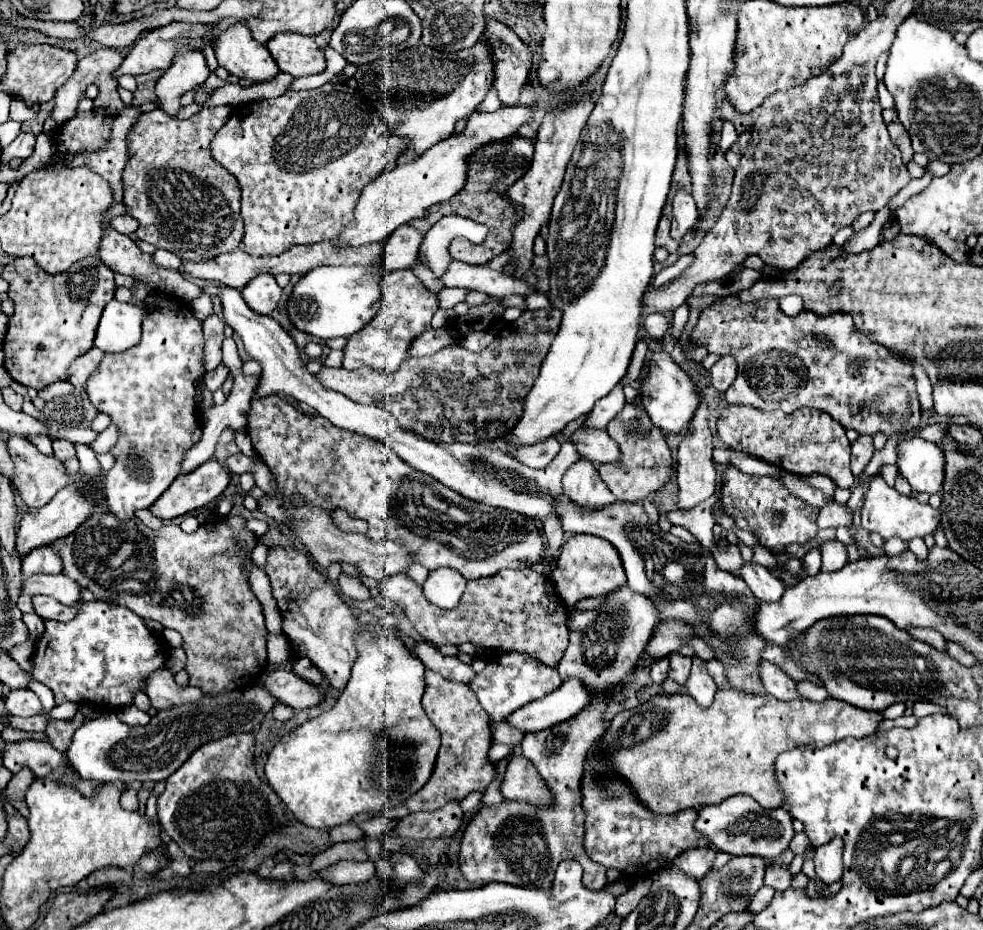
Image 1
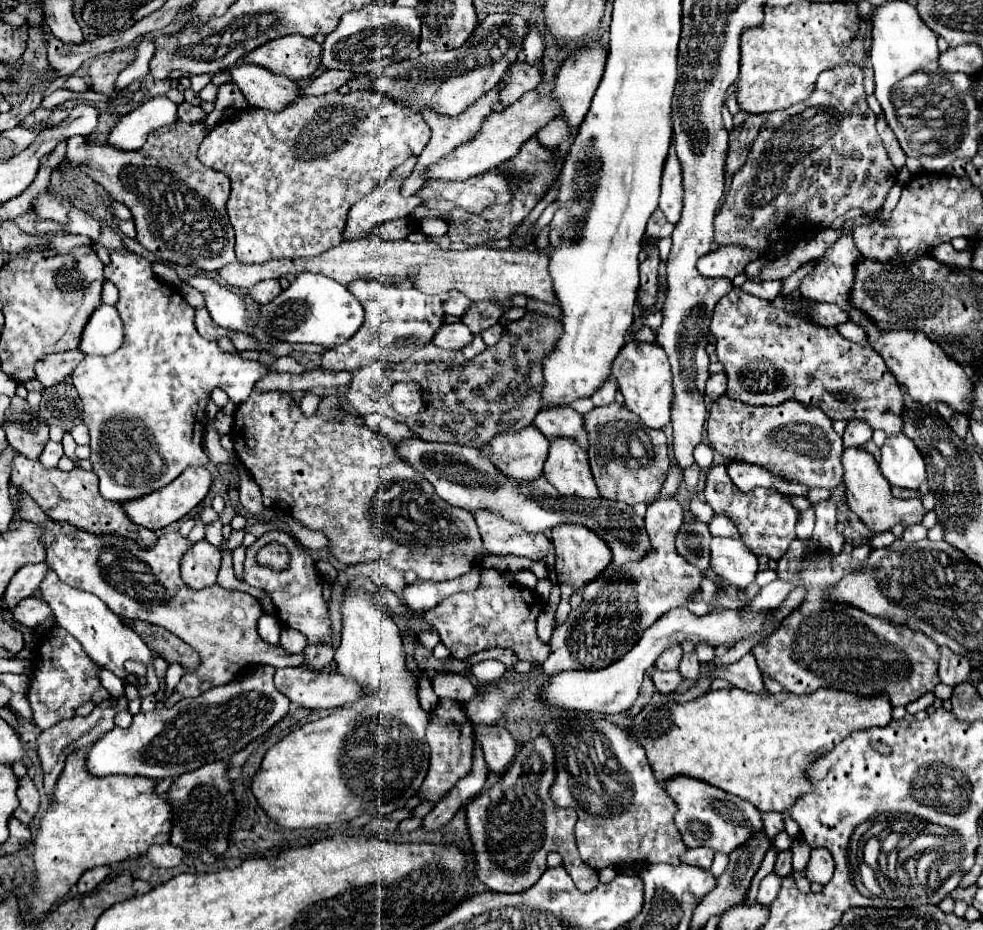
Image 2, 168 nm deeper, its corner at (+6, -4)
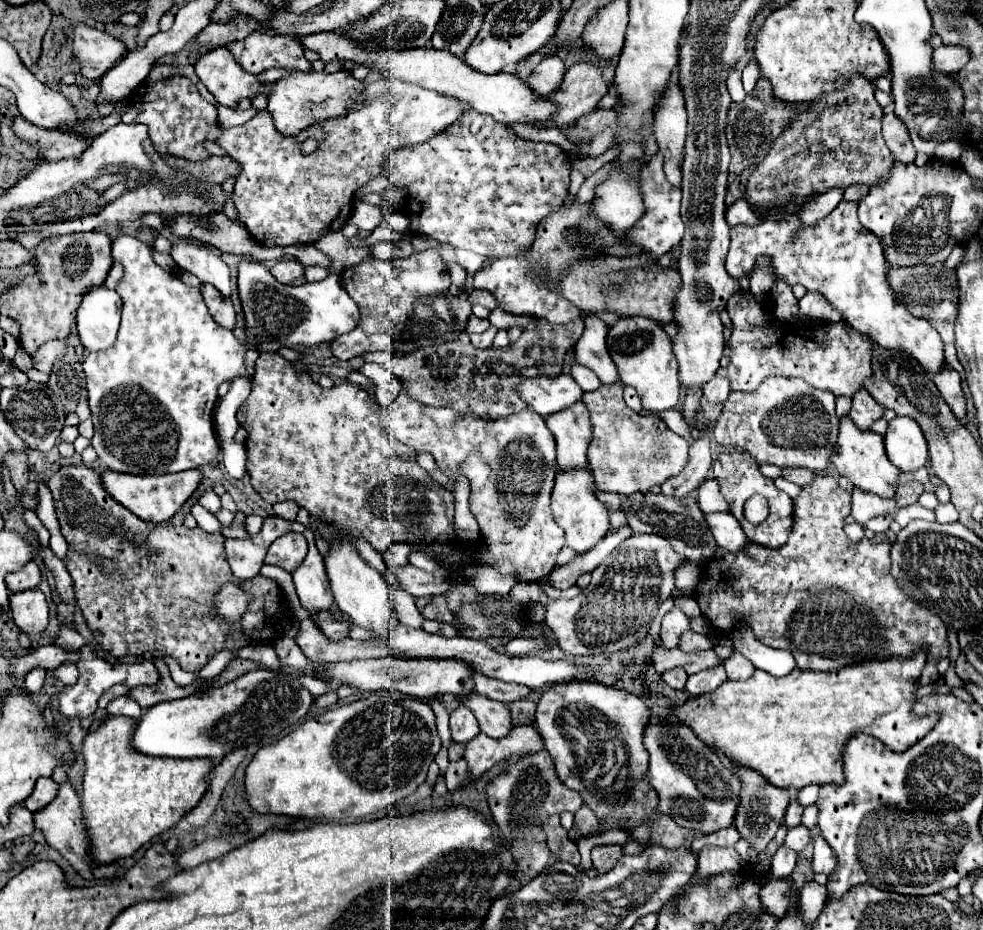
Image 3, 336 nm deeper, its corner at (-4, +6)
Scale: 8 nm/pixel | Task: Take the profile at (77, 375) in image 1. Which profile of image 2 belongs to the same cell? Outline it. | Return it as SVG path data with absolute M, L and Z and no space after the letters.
M73 349L73 351L63 351L63 353L57 353L57 355L49 355L47 359L37 361L35 379L39 379L39 383L43 387L57 385L67 375L73 373L73 369L77 367L77 363L83 357L85 357L85 353L81 349Z

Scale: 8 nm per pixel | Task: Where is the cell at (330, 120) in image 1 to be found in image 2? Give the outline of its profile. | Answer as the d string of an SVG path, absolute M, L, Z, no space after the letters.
M339 91L333 93L325 93L319 97L299 97L297 103L289 105L287 109L283 109L281 113L271 113L265 109L245 109L239 111L233 119L225 119L221 121L201 143L199 147L199 161L211 169L223 171L225 175L231 177L231 195L227 201L227 215L229 221L235 229L235 253L237 259L241 263L265 263L269 259L281 259L281 257L315 257L335 245L341 243L341 235L347 223L347 213L351 209L351 205L355 205L359 199L363 199L373 187L377 187L377 183L385 183L385 179L389 179L389 173L405 163L409 157L417 157L421 155L421 151L425 149L425 145L431 139L431 129L425 123L425 119L421 117L421 113L413 111L411 107L397 103L395 99L391 99L385 93L379 91L349 91L347 95L341 95Z

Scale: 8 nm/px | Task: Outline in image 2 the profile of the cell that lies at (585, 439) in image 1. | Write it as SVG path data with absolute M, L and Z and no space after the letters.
M543 407L533 419L533 425L547 437L571 437L583 449L587 449L587 433L583 429L583 417L571 407Z

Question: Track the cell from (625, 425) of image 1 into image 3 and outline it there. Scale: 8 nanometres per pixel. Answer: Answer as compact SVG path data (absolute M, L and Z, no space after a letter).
M601 385L597 391L585 393L583 403L587 405L593 427L587 459L599 491L613 491L619 495L645 493L677 475L687 463L687 441L673 433L661 417L639 415L629 409L623 401L623 385Z

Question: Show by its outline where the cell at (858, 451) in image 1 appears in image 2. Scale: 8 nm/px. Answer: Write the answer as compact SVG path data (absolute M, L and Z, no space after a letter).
M861 419L849 421L843 431L843 445L845 447L863 447L871 439L871 433L873 429L867 423L861 423Z

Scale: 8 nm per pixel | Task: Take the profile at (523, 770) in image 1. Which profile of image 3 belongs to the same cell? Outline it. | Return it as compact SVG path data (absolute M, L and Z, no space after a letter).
M473 693L471 697L467 697L467 701L459 697L459 705L467 705L475 713L481 731L489 737L507 737L513 729L509 705L491 701L479 693Z

